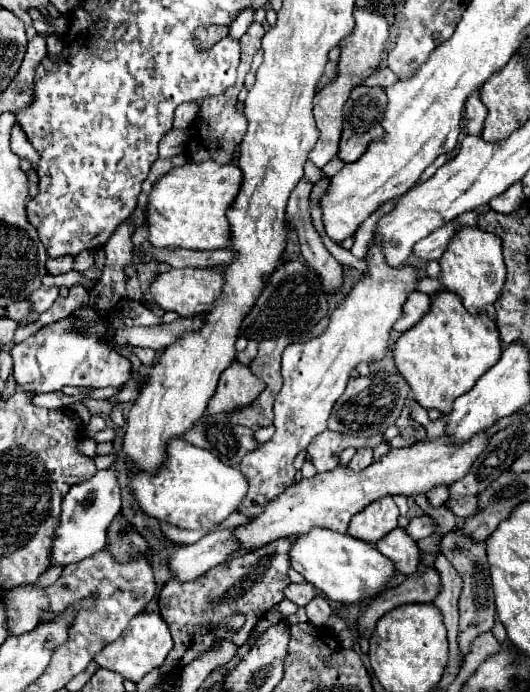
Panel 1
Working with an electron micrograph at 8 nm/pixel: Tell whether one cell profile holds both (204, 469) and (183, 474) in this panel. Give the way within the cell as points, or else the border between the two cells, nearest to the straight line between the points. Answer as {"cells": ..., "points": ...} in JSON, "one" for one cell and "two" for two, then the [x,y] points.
{"cells":"one","points":[[194,476]]}

